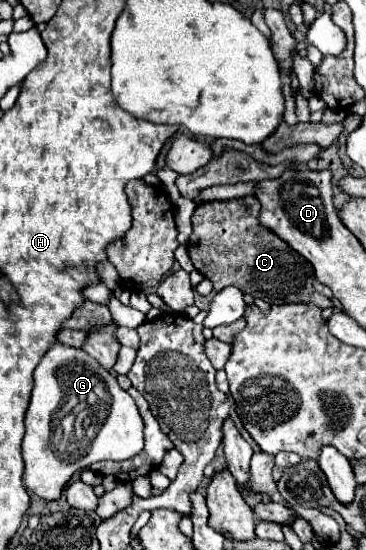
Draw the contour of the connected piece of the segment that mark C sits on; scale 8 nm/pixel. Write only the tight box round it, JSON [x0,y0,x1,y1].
[187,197,333,309]

